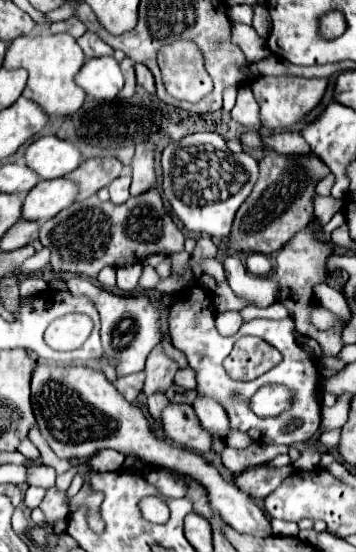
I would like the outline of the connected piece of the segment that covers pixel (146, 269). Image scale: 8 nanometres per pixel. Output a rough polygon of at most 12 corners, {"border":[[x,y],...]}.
{"border":[[144,265],[138,284],[151,289],[160,277],[150,265]]}

